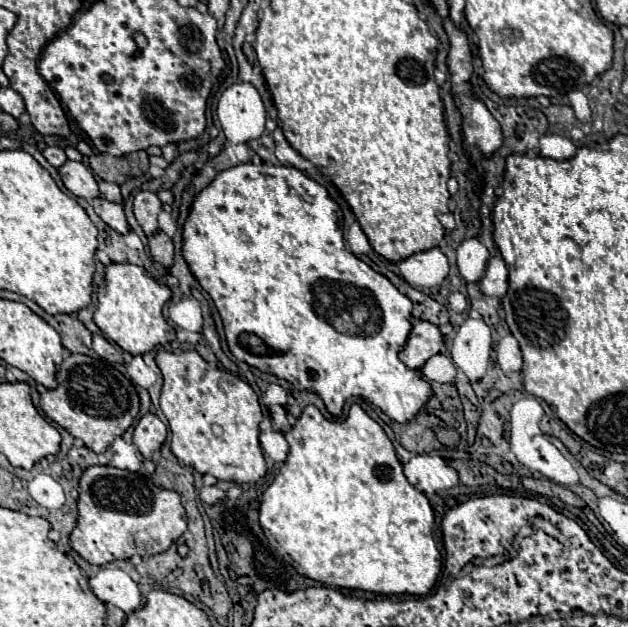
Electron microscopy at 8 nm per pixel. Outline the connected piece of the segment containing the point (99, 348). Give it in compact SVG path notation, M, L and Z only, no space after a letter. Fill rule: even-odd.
M94 335L92 337L92 349L102 357L106 359L108 363L122 363L122 349L108 343L102 335Z

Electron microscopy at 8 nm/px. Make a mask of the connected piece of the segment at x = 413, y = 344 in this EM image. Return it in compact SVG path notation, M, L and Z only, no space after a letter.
M414 321L406 347L400 353L400 359L410 369L420 369L432 355L440 353L444 345L442 331L428 321Z

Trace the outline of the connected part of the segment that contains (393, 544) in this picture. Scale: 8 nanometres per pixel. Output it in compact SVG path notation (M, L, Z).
M308 405L302 415L298 417L298 421L292 425L292 429L286 433L286 441L290 445L290 453L286 463L280 467L274 483L264 491L264 499L260 505L260 525L264 535L268 537L270 545L274 549L278 549L278 553L282 555L282 559L286 563L290 563L300 575L310 577L314 581L320 581L324 585L330 587L346 587L346 589L362 589L362 591L372 591L372 593L382 593L382 595L426 595L440 573L440 551L436 549L436 541L432 537L432 525L434 525L434 513L432 507L426 499L424 493L420 493L418 489L414 489L408 479L402 473L402 463L396 457L394 445L388 439L386 431L372 419L368 417L362 407L352 405L350 407L350 415L344 421L328 421L318 407Z

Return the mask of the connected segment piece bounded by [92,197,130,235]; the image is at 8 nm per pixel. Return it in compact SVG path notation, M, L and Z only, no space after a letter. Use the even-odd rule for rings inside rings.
M98 197L98 199L92 201L92 207L94 207L94 211L98 213L98 217L100 217L106 225L110 225L114 231L118 231L120 235L126 235L126 233L130 231L130 225L128 225L126 215L124 215L124 211L122 211L120 205L110 203L110 201Z

